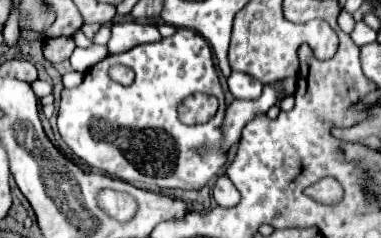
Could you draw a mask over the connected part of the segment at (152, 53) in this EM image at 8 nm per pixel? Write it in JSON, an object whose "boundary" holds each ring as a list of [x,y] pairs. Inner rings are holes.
{"boundary":[[[177,29],[173,37],[167,37],[163,41],[137,45],[125,53],[105,57],[103,61],[99,61],[95,67],[91,67],[85,73],[85,79],[79,87],[63,89],[59,115],[57,115],[57,127],[63,141],[71,147],[71,151],[79,159],[83,159],[87,165],[95,167],[97,171],[109,177],[127,181],[131,185],[145,185],[155,189],[203,189],[211,179],[219,175],[219,169],[227,161],[227,157],[219,151],[223,113],[225,113],[225,99],[223,99],[223,89],[217,77],[217,69],[213,65],[211,47],[195,31]],[[115,63],[123,63],[135,71],[133,85],[123,87],[109,79],[107,71]],[[193,93],[215,95],[219,99],[219,113],[207,123],[183,125],[177,117],[177,107],[183,101],[183,97],[189,97]],[[197,147],[207,147],[209,153],[199,155],[195,151]]]}

